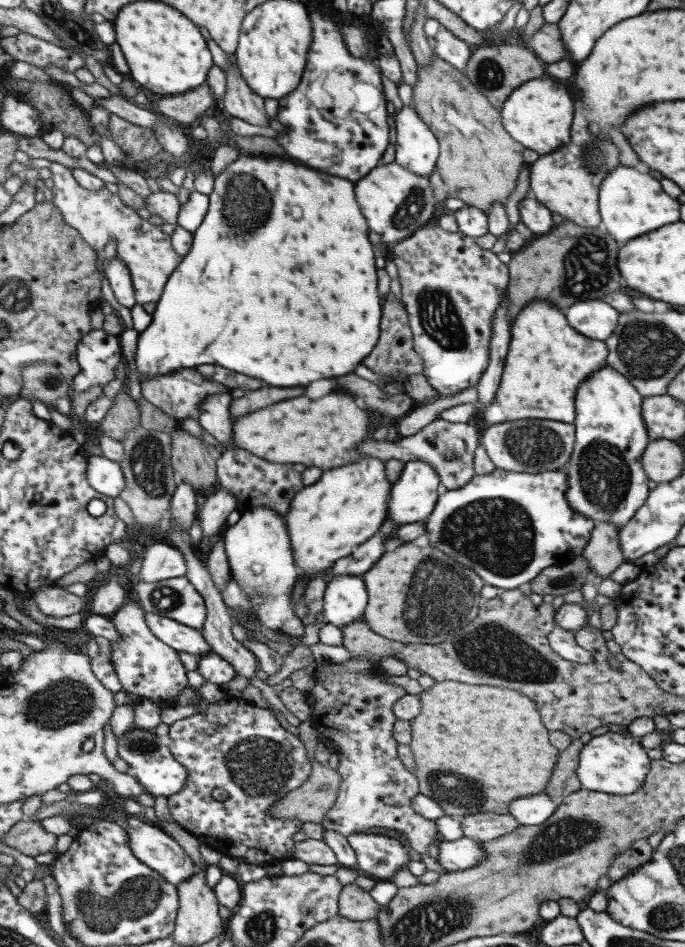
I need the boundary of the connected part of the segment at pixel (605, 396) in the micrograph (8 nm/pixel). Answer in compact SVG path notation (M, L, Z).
M607 365L591 374L587 382L581 381L578 388L574 394L574 444L569 460L559 469L568 476L565 498L577 513L595 523L609 521L619 530L635 514L650 492L647 487L648 478L640 463L641 453L650 442L640 415L642 396L627 378Z

